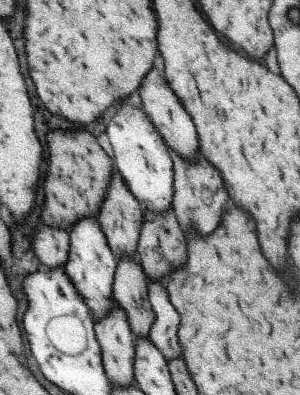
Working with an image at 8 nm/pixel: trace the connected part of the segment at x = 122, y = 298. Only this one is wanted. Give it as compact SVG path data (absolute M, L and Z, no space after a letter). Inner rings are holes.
M137 256L117 258L117 263L113 280L113 298L117 306L124 309L132 334L149 336L156 318L147 291L149 279Z

